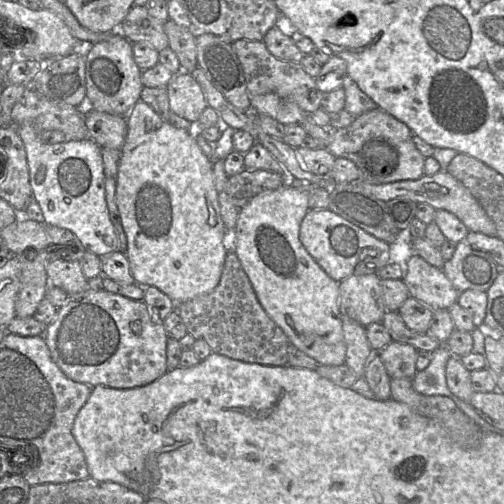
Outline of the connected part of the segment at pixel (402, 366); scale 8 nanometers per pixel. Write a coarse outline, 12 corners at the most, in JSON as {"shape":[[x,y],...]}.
{"shape":[[391,341],[381,351],[390,378],[415,376],[418,350]]}

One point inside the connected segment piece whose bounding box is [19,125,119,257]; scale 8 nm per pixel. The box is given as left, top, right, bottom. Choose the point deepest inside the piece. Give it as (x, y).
(67, 179)

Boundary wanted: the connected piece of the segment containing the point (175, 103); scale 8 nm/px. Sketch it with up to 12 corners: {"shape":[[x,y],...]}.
{"shape":[[191,73],[166,86],[170,110],[197,123],[208,106]]}

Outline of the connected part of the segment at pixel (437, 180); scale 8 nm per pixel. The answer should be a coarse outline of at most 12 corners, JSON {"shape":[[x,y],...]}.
{"shape":[[448,171],[362,183],[366,193],[453,213],[469,231],[496,236],[471,192]]}

